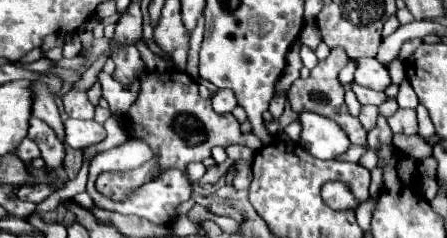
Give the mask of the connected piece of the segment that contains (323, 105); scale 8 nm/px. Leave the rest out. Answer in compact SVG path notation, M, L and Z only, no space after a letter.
M333 48L331 54L329 54L329 58L327 58L327 60L321 60L321 62L311 70L309 78L305 78L305 80L299 78L299 80L293 82L293 86L291 86L289 92L287 92L287 98L289 98L291 108L293 108L295 112L309 110L309 112L327 116L327 118L335 120L335 122L347 132L351 144L365 146L365 144L367 144L367 132L363 132L361 122L347 112L347 106L345 106L345 102L343 102L343 92L345 92L345 90L343 90L343 84L341 84L339 78L337 78L337 76L339 76L339 70L341 70L347 62L349 62L349 58L347 58L347 54L343 52L343 48Z

